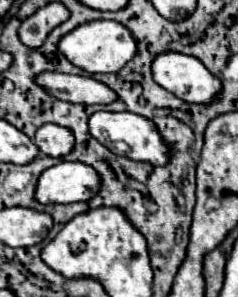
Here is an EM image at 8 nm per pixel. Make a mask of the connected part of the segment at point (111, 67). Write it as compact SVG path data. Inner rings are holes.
M89 21L59 41L59 51L87 73L117 73L137 55L137 39L117 21Z

